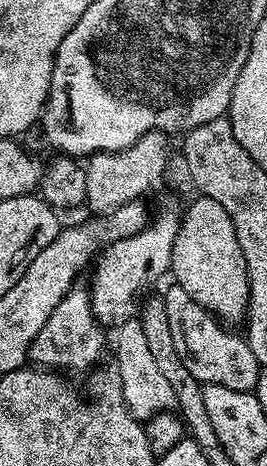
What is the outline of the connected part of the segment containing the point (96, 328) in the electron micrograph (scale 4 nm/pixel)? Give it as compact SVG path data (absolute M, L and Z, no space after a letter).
M75 285L62 298L60 305L52 309L52 317L44 321L44 329L40 329L40 333L32 341L28 359L31 364L42 369L61 369L63 372L87 370L86 372L89 372L99 366L98 358L101 357L105 347L107 350L108 335L92 313L90 292L85 286Z

